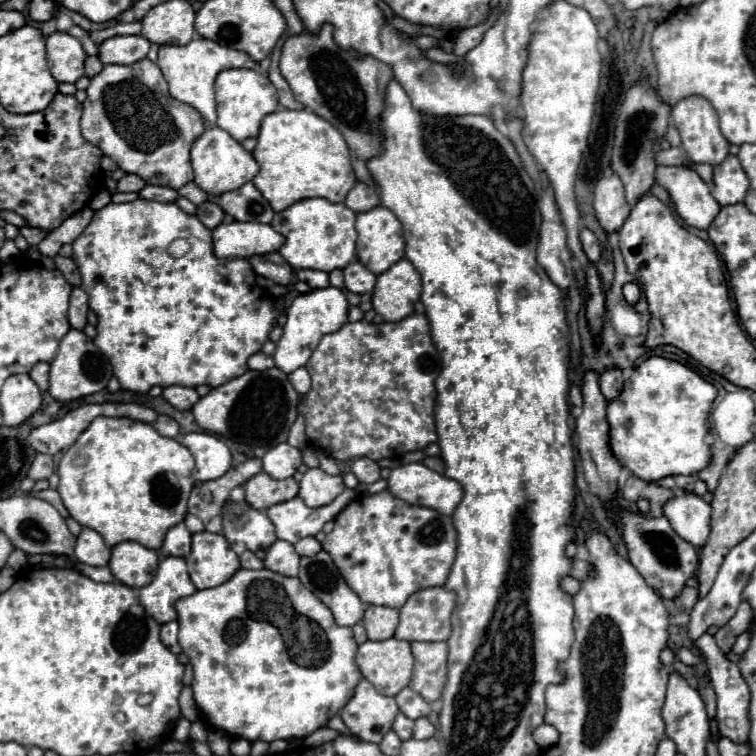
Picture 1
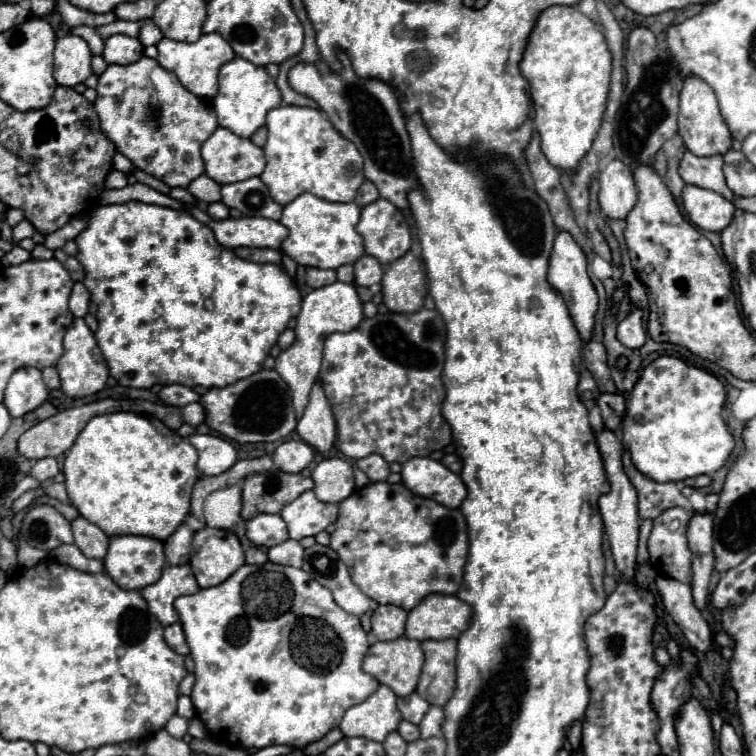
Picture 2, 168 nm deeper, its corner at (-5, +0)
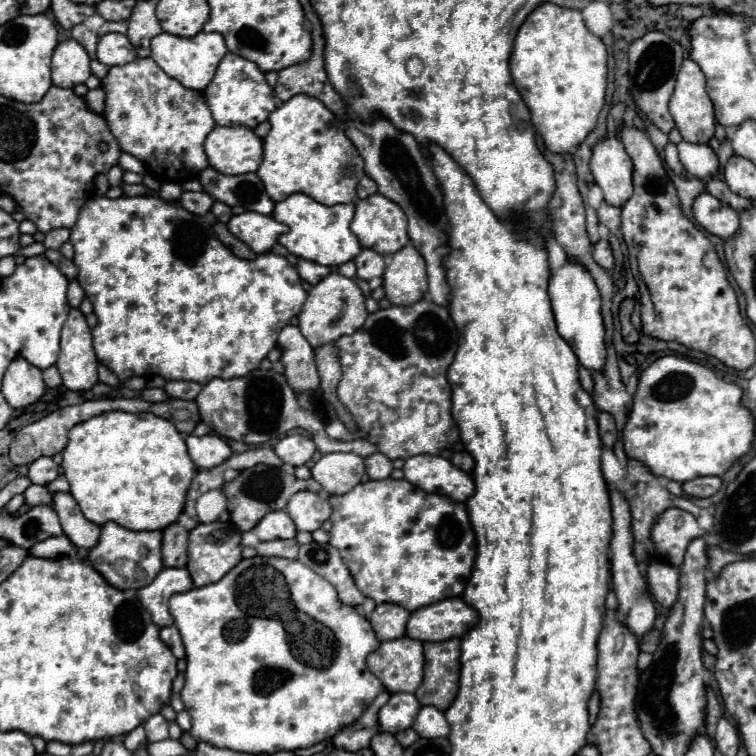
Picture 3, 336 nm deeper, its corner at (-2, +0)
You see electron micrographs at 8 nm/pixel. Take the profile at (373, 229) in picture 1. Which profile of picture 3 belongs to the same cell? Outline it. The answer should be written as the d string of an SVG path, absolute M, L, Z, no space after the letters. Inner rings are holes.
M372 194L370 198L356 202L350 230L364 248L372 248L380 254L396 254L410 242L406 226L406 216L396 202L382 194Z

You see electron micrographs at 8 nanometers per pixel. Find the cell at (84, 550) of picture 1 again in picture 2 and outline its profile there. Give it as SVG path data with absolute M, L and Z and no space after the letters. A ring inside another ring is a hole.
M77 516L71 522L71 530L75 536L75 546L87 556L87 558L97 558L103 560L103 556L107 554L107 544L109 544L109 536L95 524L91 524L89 520L85 520L83 516Z

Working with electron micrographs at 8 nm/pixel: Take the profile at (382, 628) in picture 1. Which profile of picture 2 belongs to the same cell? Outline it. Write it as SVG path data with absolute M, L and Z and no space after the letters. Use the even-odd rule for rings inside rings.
M387 604L379 606L371 616L371 632L377 640L395 640L405 634L407 610Z

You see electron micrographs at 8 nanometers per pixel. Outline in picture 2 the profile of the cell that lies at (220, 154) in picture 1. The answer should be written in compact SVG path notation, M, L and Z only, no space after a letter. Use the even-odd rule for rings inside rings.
M217 128L203 144L205 174L217 184L231 184L261 176L265 168L263 150L249 138L241 138L227 128Z

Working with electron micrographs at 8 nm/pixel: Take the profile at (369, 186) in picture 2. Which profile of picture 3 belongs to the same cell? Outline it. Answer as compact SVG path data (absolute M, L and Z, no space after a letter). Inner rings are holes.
M364 176L364 178L360 180L360 184L358 184L358 198L360 198L360 200L364 200L364 198L368 198L368 196L376 194L376 192L378 192L376 182L374 182L372 178Z

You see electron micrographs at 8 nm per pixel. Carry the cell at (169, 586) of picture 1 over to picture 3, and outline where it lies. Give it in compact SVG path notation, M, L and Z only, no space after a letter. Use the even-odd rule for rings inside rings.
M162 568L152 584L138 590L138 600L152 614L156 626L172 626L174 618L168 610L168 598L176 592L192 590L192 578L186 568Z

